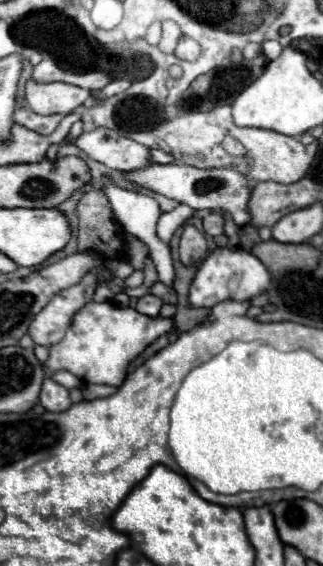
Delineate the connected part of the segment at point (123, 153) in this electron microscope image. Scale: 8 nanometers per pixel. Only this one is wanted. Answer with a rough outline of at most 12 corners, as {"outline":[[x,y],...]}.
{"outline":[[109,128],[73,144],[121,172],[153,164],[149,148]]}

